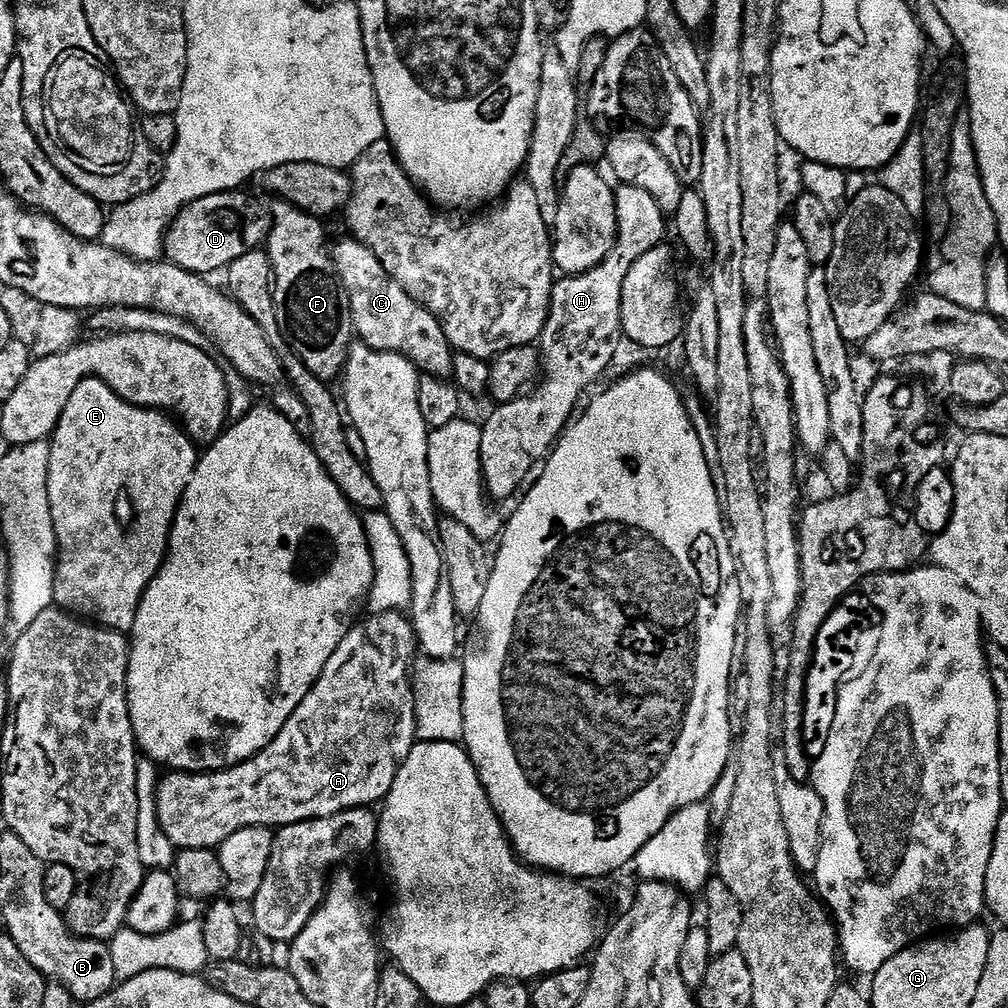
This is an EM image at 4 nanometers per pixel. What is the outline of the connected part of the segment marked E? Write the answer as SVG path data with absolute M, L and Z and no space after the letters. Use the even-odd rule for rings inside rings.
M95 378L84 380L70 394L70 402L66 402L66 410L62 410L62 418L50 437L50 470L48 471L48 493L50 494L50 514L56 531L56 581L54 582L55 607L71 612L77 618L83 618L101 628L108 628L112 632L131 633L140 599L146 594L150 582L158 574L168 555L168 536L172 532L172 520L180 500L184 496L186 486L196 469L198 459L197 445L192 443L187 432L171 415L155 408L140 408L137 404L126 402L118 395L105 380Z

